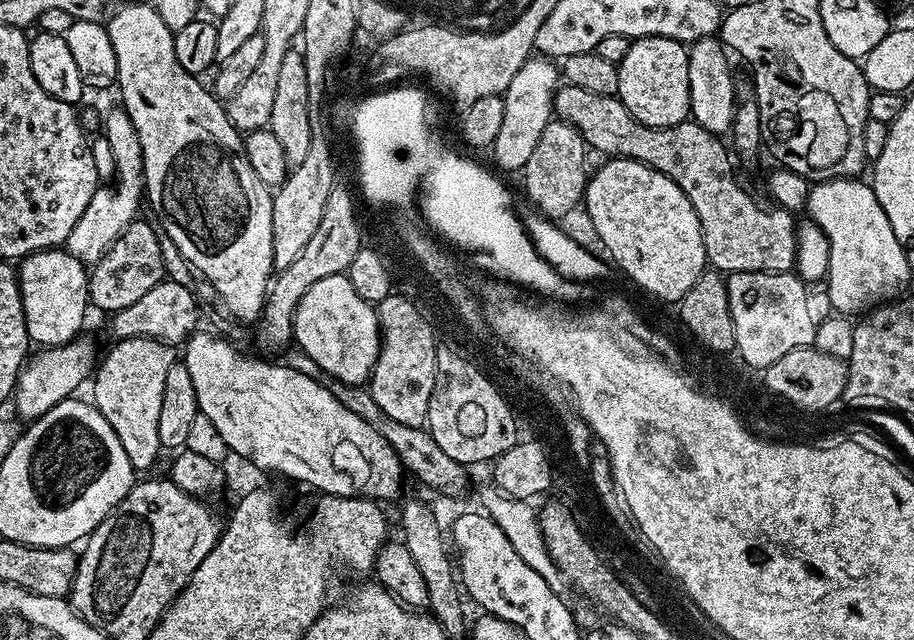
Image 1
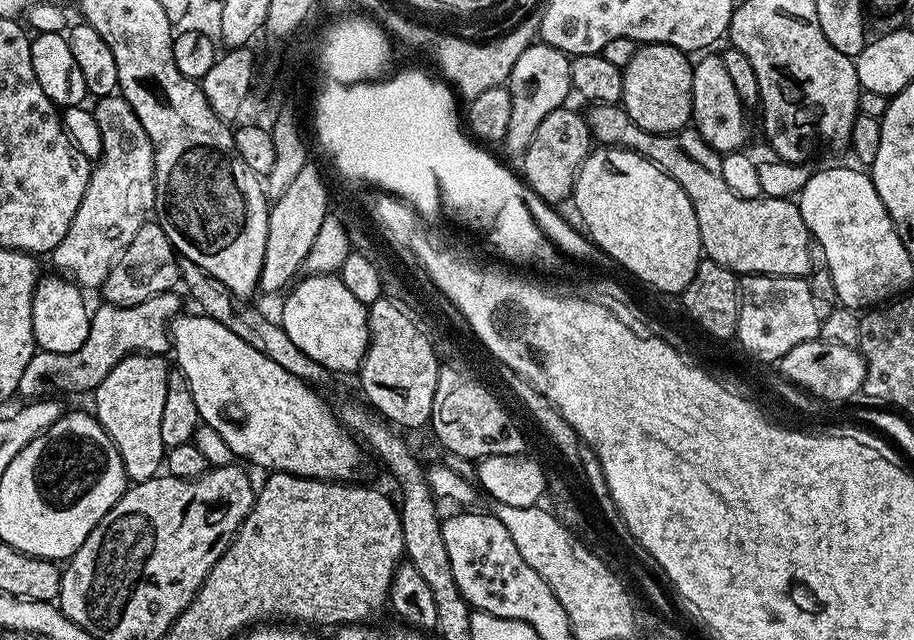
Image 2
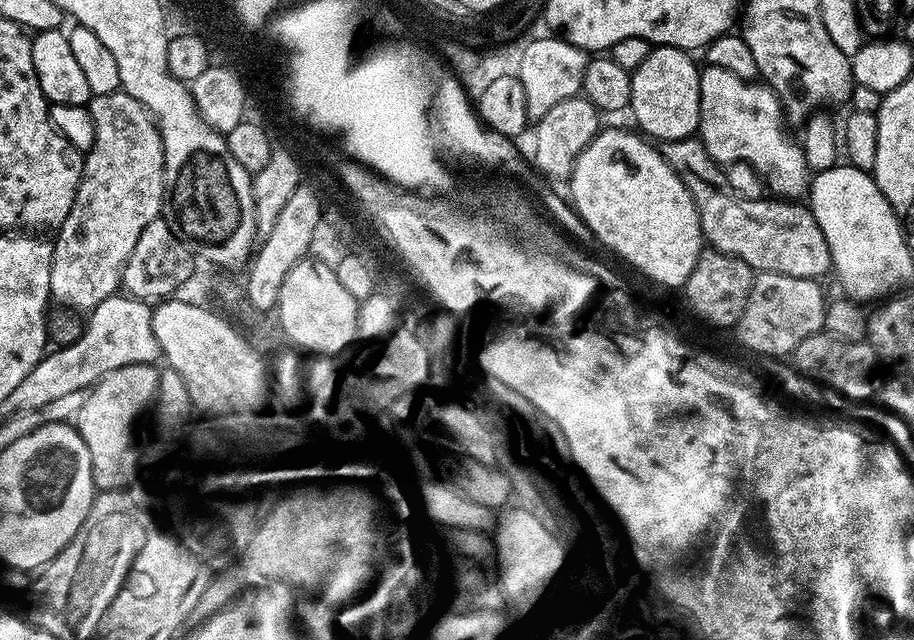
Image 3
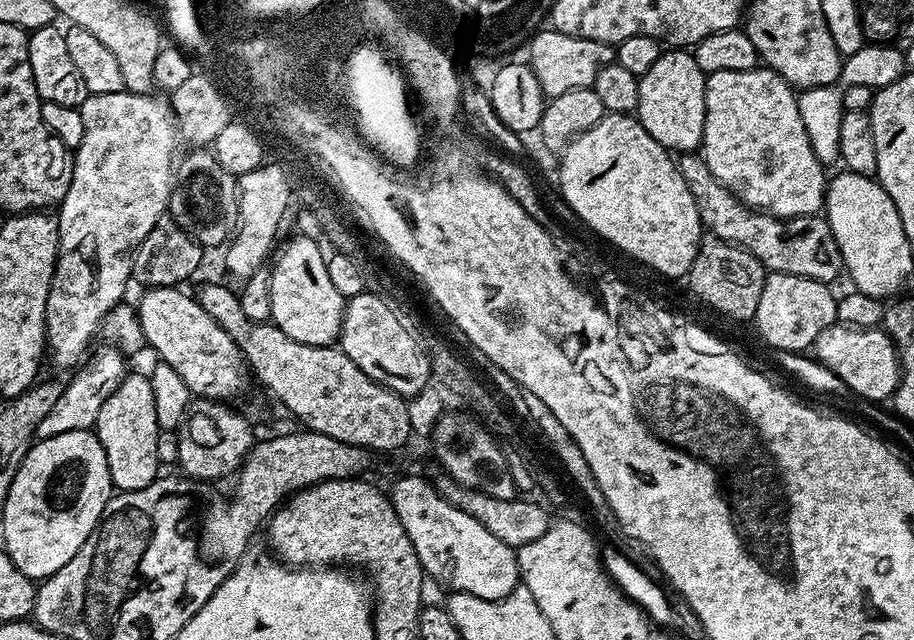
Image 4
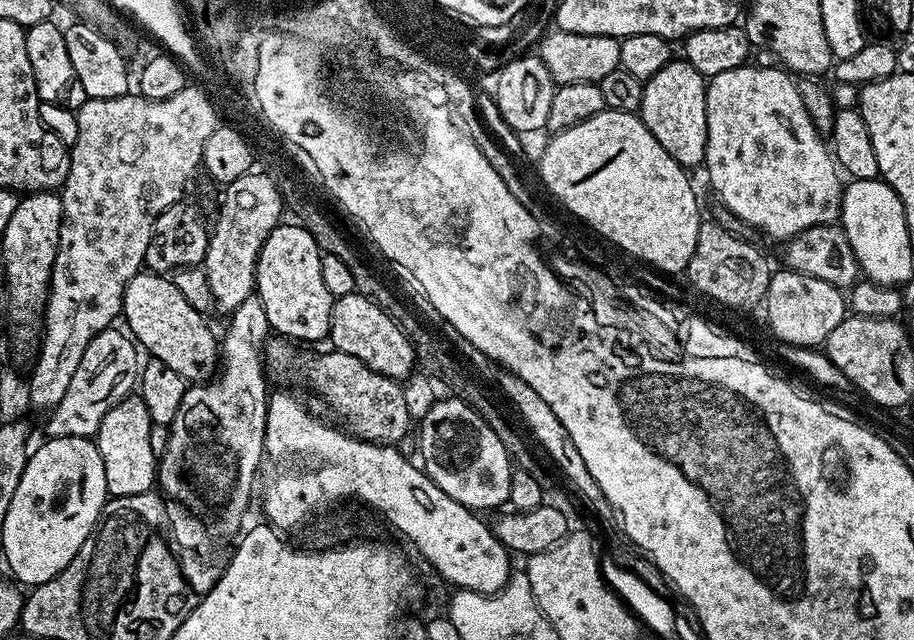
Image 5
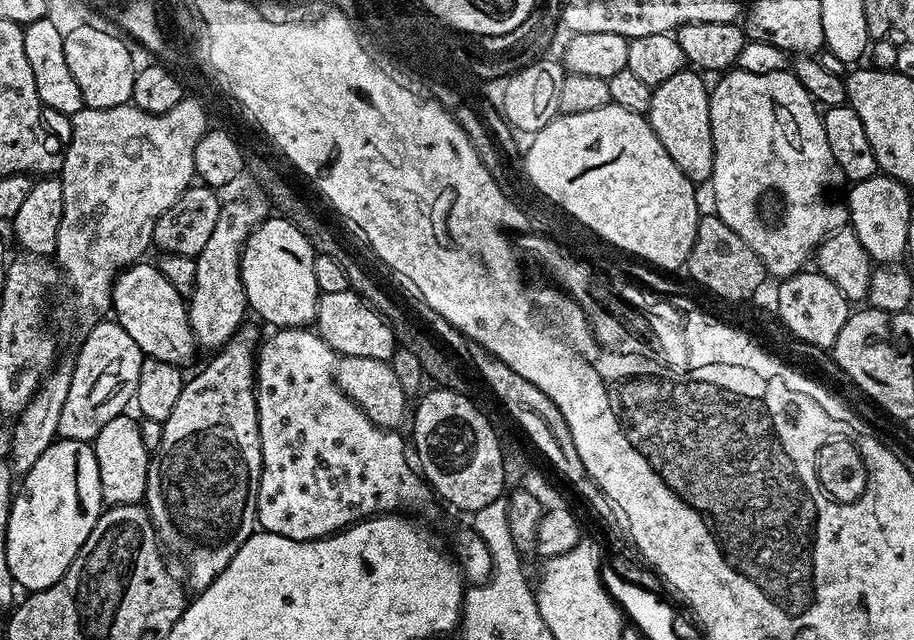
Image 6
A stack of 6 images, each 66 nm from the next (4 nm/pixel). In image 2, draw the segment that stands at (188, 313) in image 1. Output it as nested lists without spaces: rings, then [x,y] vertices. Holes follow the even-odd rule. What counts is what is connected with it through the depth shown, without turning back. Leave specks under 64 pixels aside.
[[[179,291],[159,292],[146,302],[138,302],[134,306],[114,306],[101,303],[101,308],[91,313],[90,334],[86,334],[86,342],[78,350],[70,354],[54,354],[37,350],[30,358],[30,366],[22,373],[22,382],[18,392],[24,398],[36,398],[41,395],[44,380],[49,380],[56,388],[64,392],[91,393],[114,370],[122,358],[134,352],[147,352],[150,356],[164,356],[170,348],[170,325],[181,315]]]

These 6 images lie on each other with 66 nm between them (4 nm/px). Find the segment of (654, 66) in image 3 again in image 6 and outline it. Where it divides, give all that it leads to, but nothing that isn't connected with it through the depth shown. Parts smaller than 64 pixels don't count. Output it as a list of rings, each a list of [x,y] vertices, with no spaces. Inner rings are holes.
[[[685,70],[666,78],[657,88],[653,88],[650,98],[650,110],[646,117],[654,130],[658,142],[674,158],[674,166],[686,174],[693,182],[711,181],[714,166],[714,146],[710,130],[709,85],[704,85],[705,77],[696,70]]]

